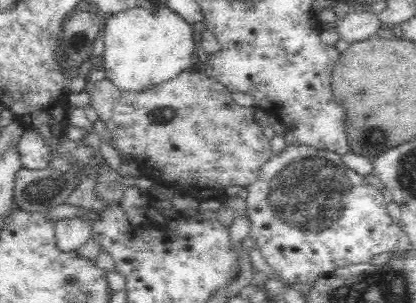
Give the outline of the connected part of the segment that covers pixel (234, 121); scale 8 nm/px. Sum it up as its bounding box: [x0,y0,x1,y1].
[64,69,273,202]

